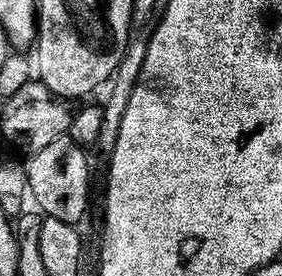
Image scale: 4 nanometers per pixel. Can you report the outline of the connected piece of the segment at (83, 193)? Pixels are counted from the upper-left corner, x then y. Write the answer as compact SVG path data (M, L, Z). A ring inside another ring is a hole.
M69 137L53 140L53 144L41 148L41 152L26 159L27 189L40 211L48 218L56 218L68 224L79 224L88 217L91 194L91 166L87 163L88 151Z

